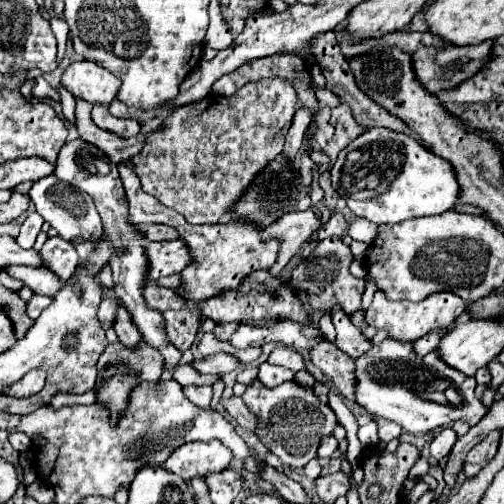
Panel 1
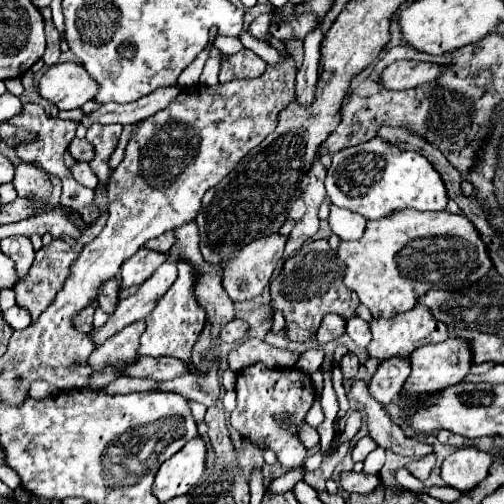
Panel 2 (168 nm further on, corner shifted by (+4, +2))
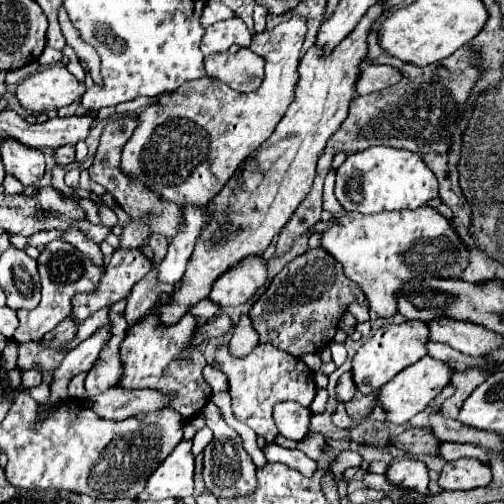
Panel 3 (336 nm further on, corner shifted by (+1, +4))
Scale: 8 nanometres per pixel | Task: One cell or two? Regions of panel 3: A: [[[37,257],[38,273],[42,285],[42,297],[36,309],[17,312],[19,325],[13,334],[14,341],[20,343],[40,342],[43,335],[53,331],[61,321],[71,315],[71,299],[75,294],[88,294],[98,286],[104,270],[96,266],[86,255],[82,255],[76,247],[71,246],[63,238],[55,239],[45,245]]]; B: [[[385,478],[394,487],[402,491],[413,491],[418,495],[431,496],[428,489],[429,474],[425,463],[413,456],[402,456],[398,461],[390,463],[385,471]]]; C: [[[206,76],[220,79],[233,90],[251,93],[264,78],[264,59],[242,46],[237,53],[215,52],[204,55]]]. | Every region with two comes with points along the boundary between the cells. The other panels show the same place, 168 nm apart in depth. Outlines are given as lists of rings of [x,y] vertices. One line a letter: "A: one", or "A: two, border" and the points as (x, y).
A: one
B: one
C: one

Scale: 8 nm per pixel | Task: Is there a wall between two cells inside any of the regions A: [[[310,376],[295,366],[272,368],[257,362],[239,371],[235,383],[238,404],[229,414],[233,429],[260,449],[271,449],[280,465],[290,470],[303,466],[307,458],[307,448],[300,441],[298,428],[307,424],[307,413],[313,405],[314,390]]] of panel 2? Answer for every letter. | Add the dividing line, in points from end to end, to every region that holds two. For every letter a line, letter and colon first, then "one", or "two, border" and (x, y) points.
A: one

